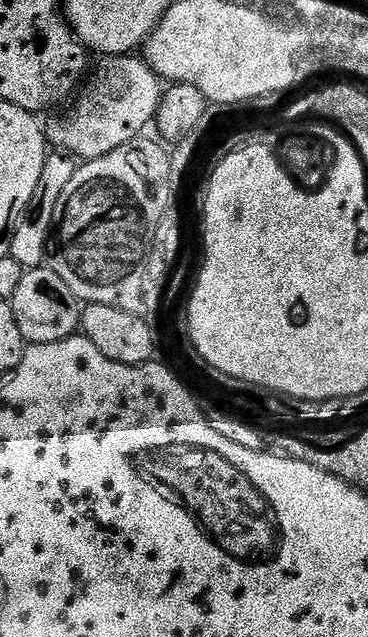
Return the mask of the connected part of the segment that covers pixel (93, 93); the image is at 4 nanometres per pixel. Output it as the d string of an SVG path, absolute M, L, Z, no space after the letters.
M136 55L109 57L99 62L82 92L75 98L76 106L69 117L56 121L46 129L46 136L57 150L81 162L93 161L126 143L137 140L144 128L153 124L160 106L161 78L148 62Z

